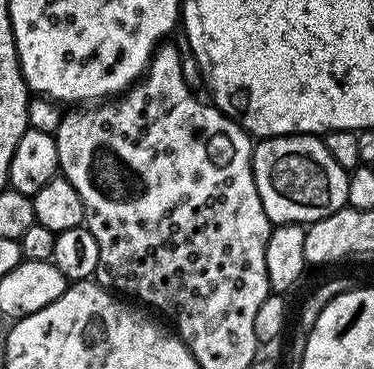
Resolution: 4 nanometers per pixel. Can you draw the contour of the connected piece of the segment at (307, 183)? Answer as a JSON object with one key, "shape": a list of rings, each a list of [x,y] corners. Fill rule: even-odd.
{"shape":[[[310,133],[277,135],[254,143],[254,180],[271,224],[309,225],[346,206],[348,173],[328,153],[325,142]]]}

